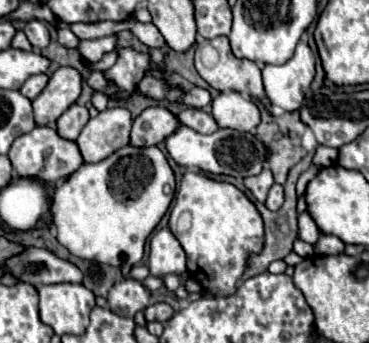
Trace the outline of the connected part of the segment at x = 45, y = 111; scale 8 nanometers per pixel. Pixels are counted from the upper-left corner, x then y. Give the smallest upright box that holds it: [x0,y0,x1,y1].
[32,68,82,126]

